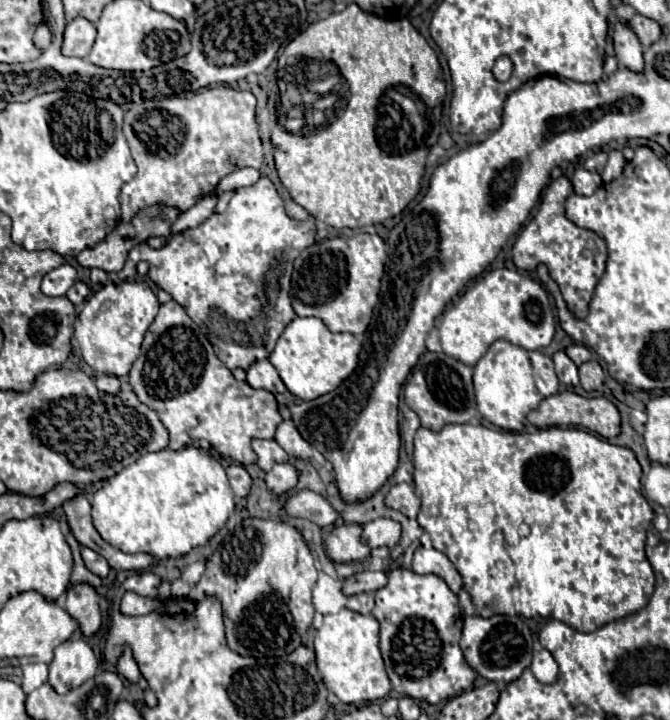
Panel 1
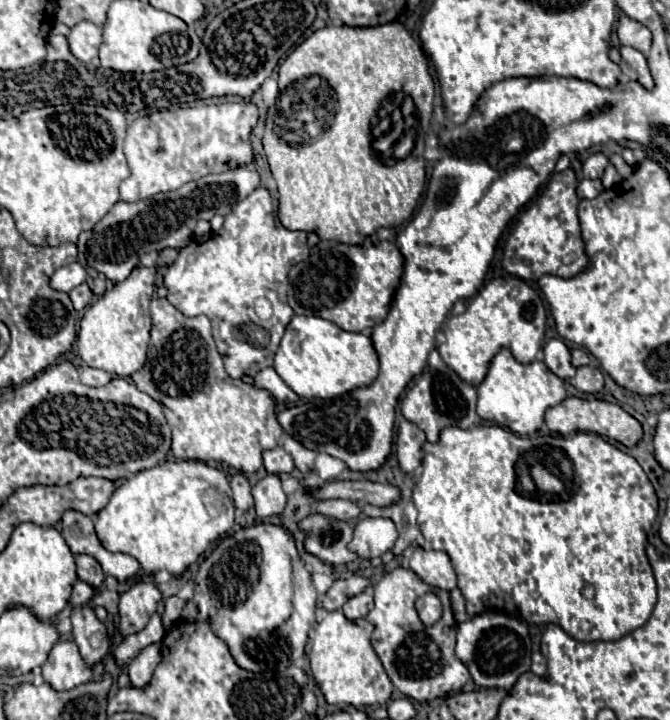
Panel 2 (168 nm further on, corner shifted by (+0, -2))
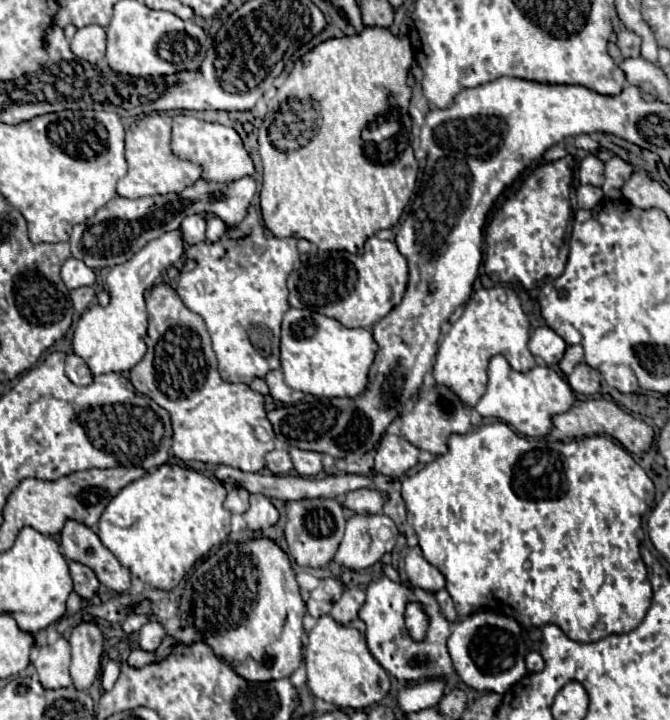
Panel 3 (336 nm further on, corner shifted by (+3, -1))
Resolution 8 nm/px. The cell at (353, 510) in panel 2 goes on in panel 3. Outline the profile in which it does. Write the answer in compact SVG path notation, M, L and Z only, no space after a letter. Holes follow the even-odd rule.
M357 489L357 491L347 493L345 499L339 503L359 515L369 515L369 513L381 513L385 499L387 495L377 489Z

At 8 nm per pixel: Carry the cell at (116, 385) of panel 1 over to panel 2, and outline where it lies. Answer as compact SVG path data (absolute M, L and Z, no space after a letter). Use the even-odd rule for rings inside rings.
M86 364L78 366L78 376L80 376L80 382L86 386L106 386L106 382L112 380L112 376L106 374L104 370L96 370Z

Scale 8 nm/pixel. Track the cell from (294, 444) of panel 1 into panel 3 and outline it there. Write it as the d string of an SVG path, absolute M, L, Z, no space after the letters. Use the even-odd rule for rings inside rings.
M291 447L289 449L289 455L291 455L291 461L293 461L293 467L297 469L297 473L301 477L315 477L315 475L319 475L323 471L321 453L303 451L303 449Z

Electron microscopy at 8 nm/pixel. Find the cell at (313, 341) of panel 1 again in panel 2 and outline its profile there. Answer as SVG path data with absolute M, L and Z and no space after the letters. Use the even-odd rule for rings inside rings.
M294 316L276 352L274 370L300 398L334 398L370 386L378 376L378 356L372 338L362 332L346 332L318 316Z

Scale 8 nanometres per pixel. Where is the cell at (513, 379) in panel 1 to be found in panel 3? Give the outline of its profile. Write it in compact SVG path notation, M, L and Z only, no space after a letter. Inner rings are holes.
M495 355L491 357L487 375L487 391L475 405L475 411L481 417L495 417L503 421L527 437L547 435L551 429L551 415L567 411L575 401L569 385L551 367L533 367L531 371L519 373L511 369L503 355Z

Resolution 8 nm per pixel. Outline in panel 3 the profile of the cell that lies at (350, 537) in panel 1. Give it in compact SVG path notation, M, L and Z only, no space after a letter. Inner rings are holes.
M301 499L287 503L285 537L289 553L301 567L327 567L335 559L335 549L343 539L345 517L343 507L335 499Z

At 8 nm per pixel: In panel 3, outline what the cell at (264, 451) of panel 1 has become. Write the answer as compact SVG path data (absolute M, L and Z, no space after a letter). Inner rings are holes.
M285 449L269 451L265 455L265 461L267 461L267 471L271 471L275 475L285 475L285 473L289 473L293 469L293 463L291 463L289 453Z

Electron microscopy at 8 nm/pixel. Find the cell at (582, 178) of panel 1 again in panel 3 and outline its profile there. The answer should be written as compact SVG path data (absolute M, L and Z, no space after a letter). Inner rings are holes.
M581 185L581 187L577 189L577 201L579 201L579 207L583 207L583 209L595 207L601 199L603 199L603 189L601 189L601 187Z

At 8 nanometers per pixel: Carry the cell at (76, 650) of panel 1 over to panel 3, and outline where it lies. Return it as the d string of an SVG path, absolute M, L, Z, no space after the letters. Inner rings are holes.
M59 637L53 645L43 645L33 651L31 663L39 673L39 681L45 689L59 689L71 685L69 663L71 663L71 647L69 641Z

